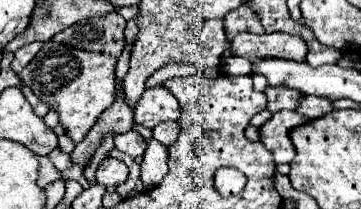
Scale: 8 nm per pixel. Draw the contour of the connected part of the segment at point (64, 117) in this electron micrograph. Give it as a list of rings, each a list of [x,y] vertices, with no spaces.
[[[47,42],[37,58],[25,66],[19,78],[41,102],[59,114],[65,134],[73,140],[73,144],[79,144],[93,124],[97,124],[101,112],[105,112],[105,108],[109,108],[115,100],[115,62],[115,58],[101,52],[83,52]]]

